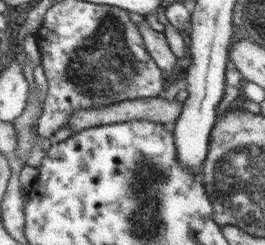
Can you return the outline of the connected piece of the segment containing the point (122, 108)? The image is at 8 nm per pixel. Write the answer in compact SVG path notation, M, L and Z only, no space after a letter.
M161 97L125 100L109 106L101 106L95 110L79 110L71 116L71 120L63 127L68 127L75 132L99 125L119 123L141 119L161 122L172 126L181 116L183 103L177 99L168 100Z

